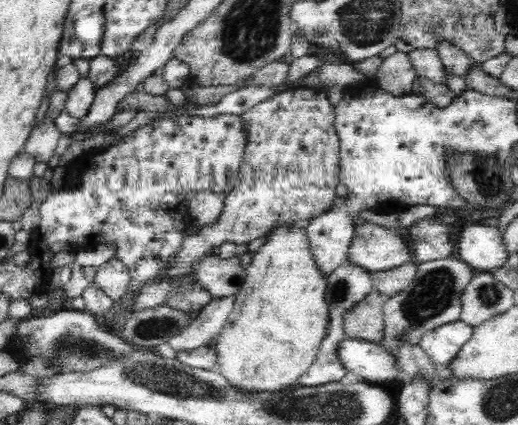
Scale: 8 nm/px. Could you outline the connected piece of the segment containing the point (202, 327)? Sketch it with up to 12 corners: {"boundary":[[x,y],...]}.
{"boundary":[[235,297],[212,299],[178,336],[176,352],[190,352],[216,339]]}

